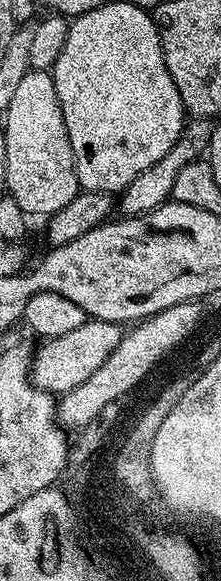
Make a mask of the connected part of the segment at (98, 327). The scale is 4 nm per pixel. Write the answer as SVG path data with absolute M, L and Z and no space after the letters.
M88 320L81 324L81 328L65 332L65 336L46 339L43 347L36 349L31 359L32 384L49 395L58 396L74 386L75 382L89 380L89 376L93 376L93 372L105 364L113 348L117 348L124 333L124 327L118 322Z

